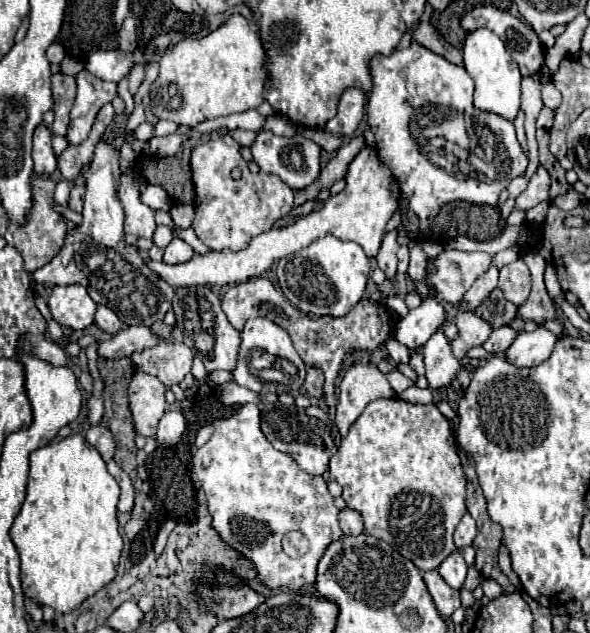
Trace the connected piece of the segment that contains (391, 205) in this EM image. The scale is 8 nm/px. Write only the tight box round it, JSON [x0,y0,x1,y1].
[145,147,397,287]

